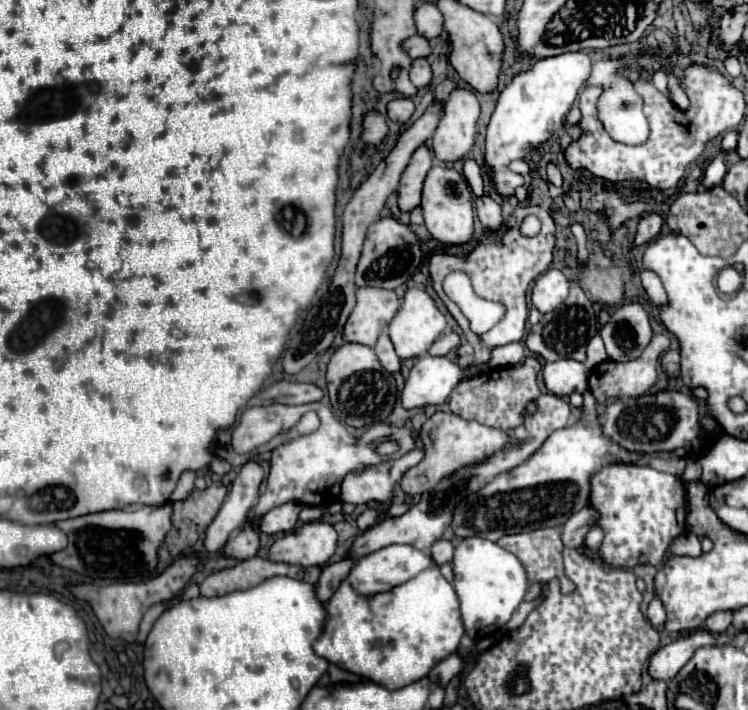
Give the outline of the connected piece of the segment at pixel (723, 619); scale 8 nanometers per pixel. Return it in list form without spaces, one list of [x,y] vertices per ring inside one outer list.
[[[714,612],[712,616],[706,618],[706,626],[710,632],[720,634],[732,624],[732,612]]]

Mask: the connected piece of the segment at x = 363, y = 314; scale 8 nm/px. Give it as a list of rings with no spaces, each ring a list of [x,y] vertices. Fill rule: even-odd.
[[[358,288],[356,306],[344,326],[344,342],[372,346],[380,332],[390,324],[400,306],[400,298],[392,290]]]

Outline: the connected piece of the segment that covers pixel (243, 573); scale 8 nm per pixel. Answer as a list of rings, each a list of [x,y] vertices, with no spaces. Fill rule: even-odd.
[[[254,556],[250,560],[238,562],[232,568],[210,574],[200,584],[200,594],[202,596],[218,596],[218,594],[234,592],[234,590],[246,590],[246,588],[252,588],[272,576],[294,576],[294,578],[302,580],[304,570],[300,566],[290,566],[284,562],[272,562],[270,558]]]

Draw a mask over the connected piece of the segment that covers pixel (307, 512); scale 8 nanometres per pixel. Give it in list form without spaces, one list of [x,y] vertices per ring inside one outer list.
[[[304,506],[300,510],[300,522],[312,522],[312,520],[318,520],[322,518],[322,514],[326,512],[326,508],[316,508],[316,506]]]

